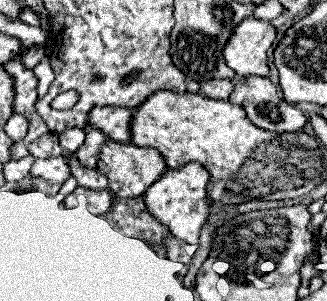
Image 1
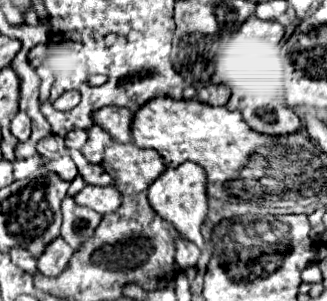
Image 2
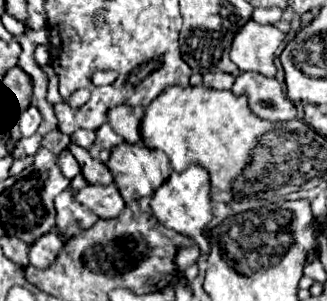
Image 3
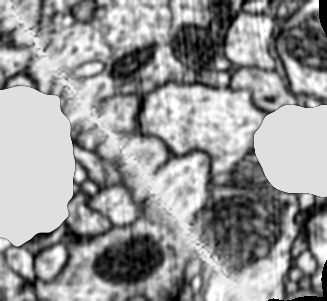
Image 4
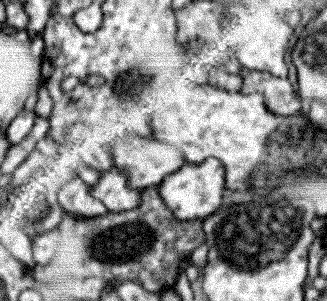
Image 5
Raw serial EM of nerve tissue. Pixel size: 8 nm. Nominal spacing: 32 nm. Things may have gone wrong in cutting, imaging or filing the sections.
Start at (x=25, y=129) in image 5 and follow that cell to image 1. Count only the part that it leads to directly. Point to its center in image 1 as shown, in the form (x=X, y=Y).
(x=17, y=127)

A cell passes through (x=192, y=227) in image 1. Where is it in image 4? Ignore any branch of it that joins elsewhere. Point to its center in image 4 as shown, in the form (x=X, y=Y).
(x=181, y=189)

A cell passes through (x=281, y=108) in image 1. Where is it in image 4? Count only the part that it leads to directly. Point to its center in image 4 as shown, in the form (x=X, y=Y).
(x=269, y=93)

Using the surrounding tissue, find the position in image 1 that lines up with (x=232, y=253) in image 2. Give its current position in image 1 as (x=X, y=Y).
(x=228, y=250)

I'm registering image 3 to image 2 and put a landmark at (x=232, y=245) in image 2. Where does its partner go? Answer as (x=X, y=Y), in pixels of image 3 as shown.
(x=233, y=241)

